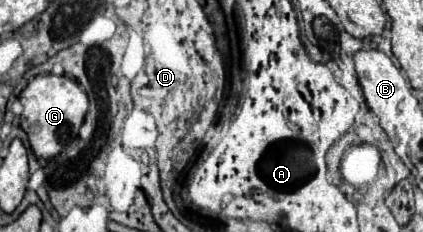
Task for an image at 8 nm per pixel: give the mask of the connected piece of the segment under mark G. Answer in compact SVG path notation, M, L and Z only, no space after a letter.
M41 74L31 80L21 92L19 100L23 104L21 128L27 132L31 150L39 158L53 158L63 152L65 146L69 146L79 136L79 128L89 108L87 94L79 88L79 84L67 76L55 74Z

